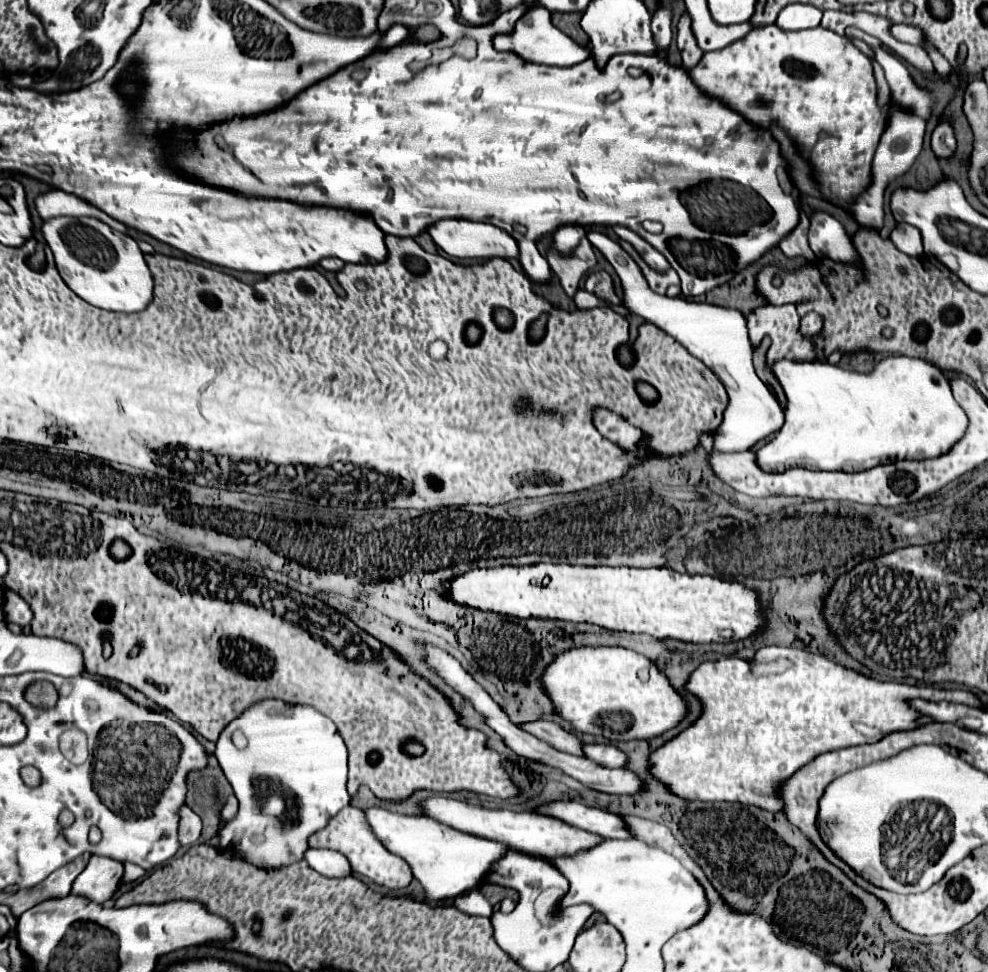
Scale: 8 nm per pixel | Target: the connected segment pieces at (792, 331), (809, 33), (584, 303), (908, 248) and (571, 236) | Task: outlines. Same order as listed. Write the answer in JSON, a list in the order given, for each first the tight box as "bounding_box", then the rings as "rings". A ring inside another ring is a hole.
[{"bounding_box":[747,304,815,360],"rings":[[[793,304],[783,306],[761,306],[747,316],[749,336],[753,346],[761,342],[763,336],[771,338],[771,348],[767,360],[791,358],[791,360],[815,360],[815,350],[811,338],[799,334],[799,314]]]},{"bounding_box":[691,24,895,212],"rings":[[[777,24],[751,30],[745,38],[731,42],[719,52],[703,54],[701,62],[691,68],[691,80],[699,90],[727,108],[741,114],[749,124],[771,130],[771,124],[787,130],[789,138],[799,146],[799,154],[811,166],[823,198],[845,212],[851,212],[855,198],[871,184],[871,162],[883,124],[895,108],[877,106],[877,84],[871,60],[845,36],[839,36],[821,26],[801,32],[783,32]]]},{"bounding_box":[573,290,609,310],"rings":[[[577,290],[577,294],[575,294],[573,300],[575,300],[575,306],[577,306],[579,310],[591,310],[591,308],[595,308],[595,306],[609,306],[607,302],[599,300],[595,294],[585,292],[585,290]]]},{"bounding_box":[891,224,923,256],"rings":[[[897,224],[897,228],[891,232],[891,240],[901,252],[905,252],[909,256],[921,256],[923,254],[921,234],[911,224]]]},{"bounding_box":[553,224,587,254],"rings":[[[573,224],[561,226],[553,236],[553,248],[563,254],[569,254],[585,234],[587,234],[587,230],[583,226],[573,226]]]}]

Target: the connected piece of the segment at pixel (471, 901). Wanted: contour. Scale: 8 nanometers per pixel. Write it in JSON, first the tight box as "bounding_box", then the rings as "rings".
{"bounding_box":[455,890,493,918],"rings":[[[473,890],[473,892],[457,898],[455,908],[459,908],[461,912],[467,912],[467,914],[473,914],[473,916],[487,916],[489,918],[493,914],[491,904],[479,894],[479,890]]]}

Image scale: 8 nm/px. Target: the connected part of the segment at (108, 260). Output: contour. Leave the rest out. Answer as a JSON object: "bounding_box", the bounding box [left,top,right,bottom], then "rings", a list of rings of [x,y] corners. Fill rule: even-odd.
{"bounding_box":[41,218,153,312],"rings":[[[51,218],[41,226],[41,234],[55,256],[55,264],[59,268],[61,278],[85,302],[89,302],[97,308],[103,308],[103,310],[113,310],[113,312],[141,312],[151,302],[153,278],[151,278],[149,268],[143,258],[143,254],[153,252],[151,244],[139,242],[139,246],[137,246],[137,242],[131,236],[115,232],[115,230],[107,228],[103,222],[97,222],[95,218]]]}

